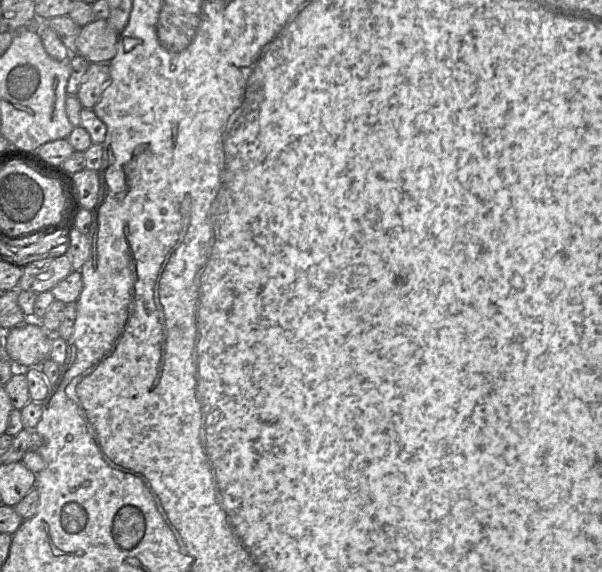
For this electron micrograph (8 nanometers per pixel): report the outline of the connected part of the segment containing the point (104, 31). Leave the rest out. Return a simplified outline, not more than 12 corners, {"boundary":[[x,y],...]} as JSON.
{"boundary":[[107,19],[80,27],[77,52],[90,63],[109,63],[118,35]]}

